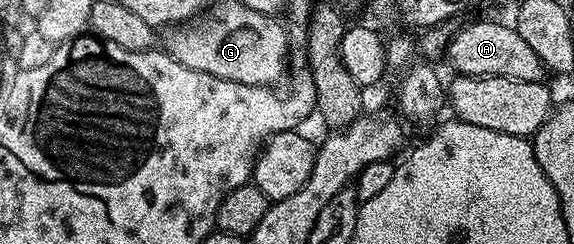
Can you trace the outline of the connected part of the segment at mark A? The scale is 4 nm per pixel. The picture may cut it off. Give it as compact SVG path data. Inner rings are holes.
M472 22L453 33L446 51L446 62L456 69L455 73L469 78L509 78L519 82L544 82L546 71L542 60L530 49L530 44L518 36L515 25L503 26L500 22Z

